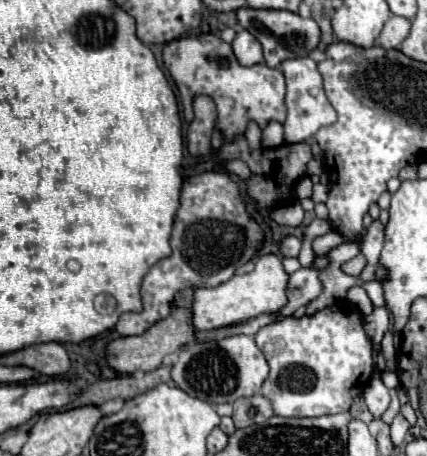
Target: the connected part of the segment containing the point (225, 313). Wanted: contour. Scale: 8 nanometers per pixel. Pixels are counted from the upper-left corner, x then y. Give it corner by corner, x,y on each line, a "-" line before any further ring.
274,254
260,256
252,272
232,276
228,282
216,288
196,288
194,294
194,328
196,330
218,330
236,324
246,324
260,314
276,314
288,304
288,280
290,274
284,270
282,258

